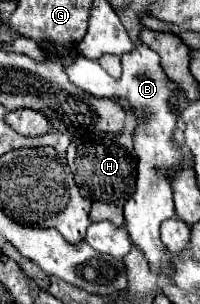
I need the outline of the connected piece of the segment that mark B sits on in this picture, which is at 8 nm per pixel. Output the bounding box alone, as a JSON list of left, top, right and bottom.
[68,44,184,276]

